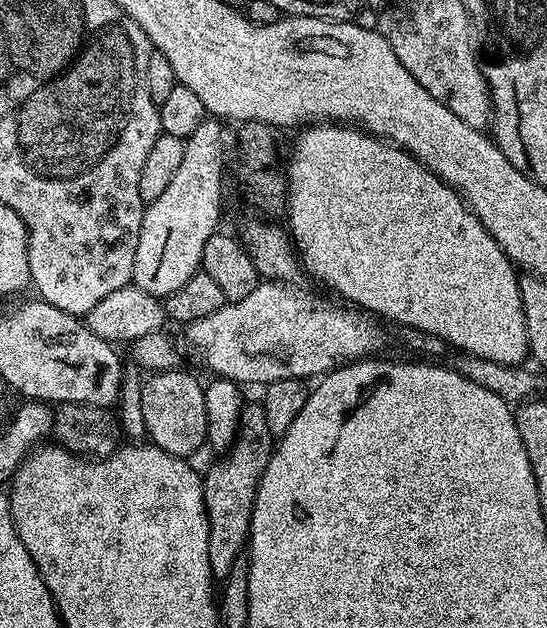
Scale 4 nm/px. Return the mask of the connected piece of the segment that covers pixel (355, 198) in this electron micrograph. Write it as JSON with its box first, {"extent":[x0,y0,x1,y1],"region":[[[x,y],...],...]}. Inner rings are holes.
{"extent":[285,124,529,366],"region":[[[311,124],[304,130],[307,131],[296,140],[295,151],[291,154],[291,163],[287,166],[287,178],[291,183],[287,186],[287,194],[285,190],[285,202],[287,198],[285,226],[301,259],[302,269],[306,273],[308,270],[317,281],[324,282],[329,289],[336,290],[344,298],[344,300],[342,299],[344,303],[350,304],[368,315],[378,316],[380,319],[392,318],[393,321],[399,322],[400,327],[411,326],[415,330],[429,332],[433,336],[445,340],[448,347],[464,354],[481,356],[485,360],[497,360],[497,364],[506,366],[526,363],[529,358],[529,343],[525,328],[525,312],[521,304],[520,275],[517,273],[517,267],[505,256],[505,252],[497,244],[497,240],[493,240],[493,236],[489,236],[485,224],[481,224],[481,220],[463,201],[462,194],[447,182],[442,182],[425,163],[416,160],[402,146],[396,146],[375,137],[374,134],[368,134],[362,128],[356,128],[351,124]]]}

